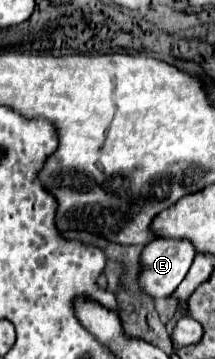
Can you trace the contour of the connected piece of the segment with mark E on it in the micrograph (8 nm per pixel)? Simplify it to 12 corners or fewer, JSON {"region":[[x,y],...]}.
{"region":[[160,238],[142,252],[140,286],[170,296],[198,250]]}

